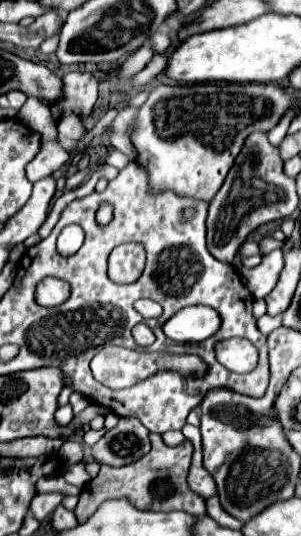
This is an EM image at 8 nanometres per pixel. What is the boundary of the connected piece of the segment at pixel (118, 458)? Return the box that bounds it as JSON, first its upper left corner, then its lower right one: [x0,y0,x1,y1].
[93,418,149,466]

